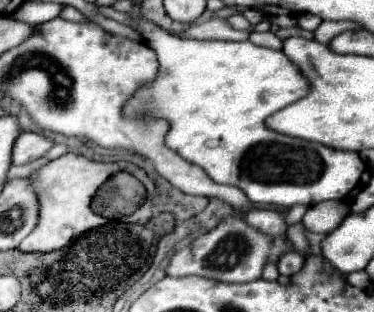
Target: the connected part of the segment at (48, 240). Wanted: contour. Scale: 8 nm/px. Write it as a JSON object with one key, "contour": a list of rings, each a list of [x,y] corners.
{"contour":[[[64,154],[56,160],[52,160],[50,164],[46,164],[44,168],[36,170],[32,174],[32,182],[36,186],[36,194],[40,200],[40,222],[38,226],[32,230],[30,236],[26,236],[26,242],[22,242],[18,248],[22,252],[54,252],[62,246],[66,246],[74,236],[84,234],[86,230],[98,228],[102,224],[102,218],[96,216],[90,208],[90,202],[96,194],[96,190],[114,174],[120,170],[130,170],[130,174],[134,174],[142,184],[146,184],[148,190],[148,200],[136,210],[136,214],[132,214],[130,220],[132,224],[146,224],[152,218],[152,196],[156,194],[156,186],[154,182],[148,178],[148,174],[144,170],[140,170],[134,164],[128,162],[114,162],[114,164],[106,164],[106,162],[94,162],[82,154]]]}

